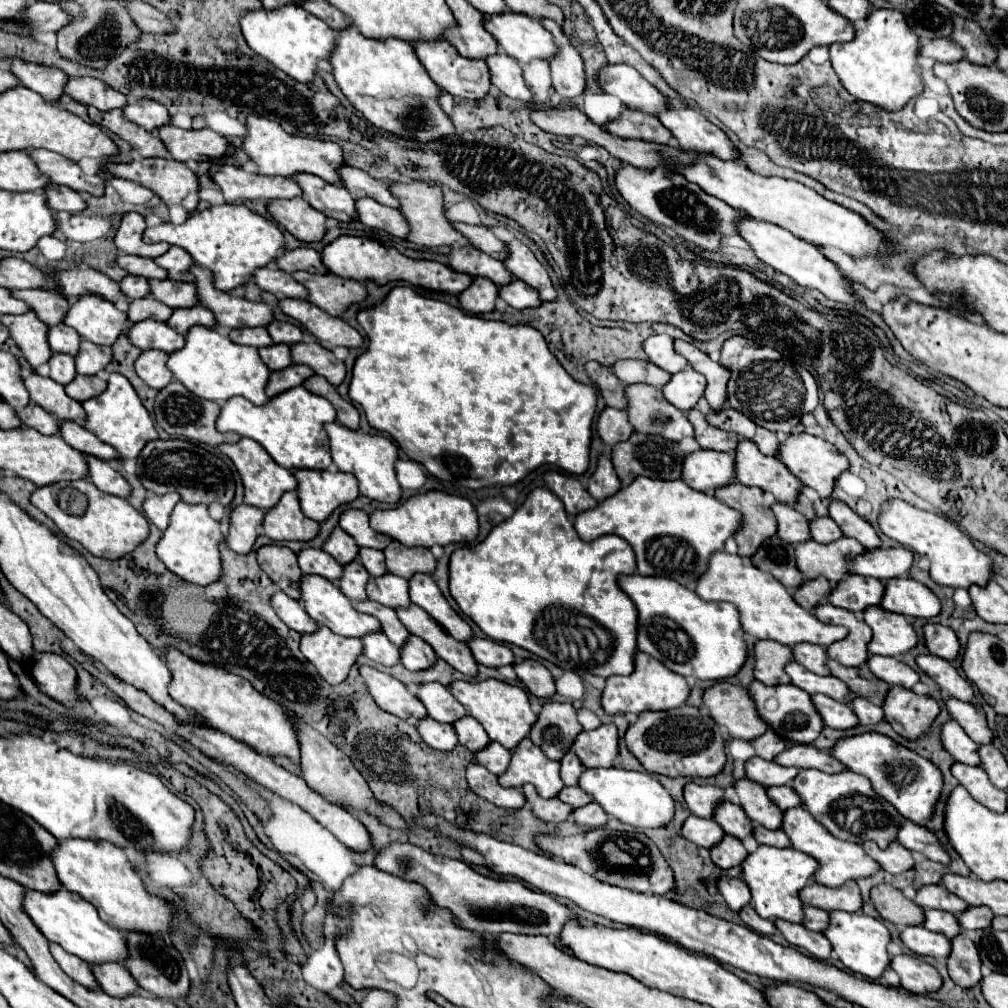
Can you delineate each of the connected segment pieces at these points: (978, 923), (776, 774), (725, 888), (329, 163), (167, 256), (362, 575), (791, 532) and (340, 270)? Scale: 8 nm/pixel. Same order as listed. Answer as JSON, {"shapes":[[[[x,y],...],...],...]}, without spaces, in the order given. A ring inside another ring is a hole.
{"shapes":[[[[969,906],[965,912],[957,916],[957,922],[963,930],[977,930],[987,928],[991,924],[993,912],[987,906]]],[[[757,756],[749,758],[745,762],[745,774],[749,780],[761,784],[761,786],[783,786],[783,784],[789,784],[795,776],[797,776],[799,770],[795,768],[785,768],[785,766],[779,766],[775,762],[767,762],[767,760],[761,760]]],[[[721,876],[717,880],[717,890],[723,896],[723,900],[727,902],[727,906],[735,912],[739,912],[739,908],[743,908],[745,904],[749,904],[751,894],[747,892],[747,884],[743,884],[741,878],[731,878],[731,876]]],[[[249,114],[245,120],[247,134],[243,136],[243,152],[255,162],[259,174],[267,176],[293,176],[297,172],[309,172],[315,176],[325,178],[327,182],[341,184],[337,176],[337,168],[345,164],[343,160],[343,150],[339,144],[329,142],[329,140],[317,140],[317,138],[301,138],[287,134],[279,122],[263,118],[259,114]]],[[[171,246],[163,256],[155,258],[155,264],[159,264],[161,268],[165,268],[167,270],[167,278],[171,278],[171,280],[193,282],[193,276],[187,274],[187,268],[193,264],[193,260],[179,246]],[[181,272],[185,272],[185,274],[181,274]]],[[[353,560],[343,566],[343,576],[339,578],[337,584],[347,598],[365,600],[367,598],[367,594],[365,594],[367,580],[369,580],[369,572],[357,560]]],[[[781,502],[773,504],[771,510],[777,518],[777,534],[781,536],[781,540],[787,540],[789,544],[799,544],[811,538],[809,528],[807,528],[809,520],[803,514],[799,514],[797,510]]],[[[339,236],[337,240],[333,240],[331,244],[327,244],[323,248],[321,260],[329,272],[343,276],[343,278],[351,278],[351,280],[359,280],[359,282],[371,278],[377,284],[387,284],[391,280],[405,280],[411,286],[421,286],[427,290],[437,290],[437,292],[447,292],[447,294],[463,292],[473,280],[471,276],[459,274],[445,264],[439,264],[433,260],[413,260],[413,258],[407,258],[401,252],[397,252],[393,246],[385,248],[377,240],[357,238],[357,236]]]]}

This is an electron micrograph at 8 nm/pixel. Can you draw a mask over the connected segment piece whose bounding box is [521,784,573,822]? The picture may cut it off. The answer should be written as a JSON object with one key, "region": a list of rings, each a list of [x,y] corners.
{"region":[[[525,784],[521,788],[521,792],[525,794],[525,800],[531,806],[531,812],[545,822],[563,822],[563,820],[567,820],[567,816],[573,810],[569,804],[561,802],[559,798],[541,798],[535,792],[535,788],[531,788],[529,784]]]}

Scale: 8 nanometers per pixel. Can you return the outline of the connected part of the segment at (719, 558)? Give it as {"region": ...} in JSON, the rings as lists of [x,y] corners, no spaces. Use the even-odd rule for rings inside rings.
{"region":[[[723,550],[713,552],[707,570],[697,578],[697,596],[703,600],[725,600],[737,606],[741,626],[747,634],[757,640],[775,640],[785,646],[795,646],[799,642],[811,642],[819,646],[829,646],[843,636],[847,636],[847,628],[823,624],[809,610],[801,608],[789,594],[789,590],[779,584],[771,574],[757,570],[753,564],[745,562],[739,554],[727,554]]]}

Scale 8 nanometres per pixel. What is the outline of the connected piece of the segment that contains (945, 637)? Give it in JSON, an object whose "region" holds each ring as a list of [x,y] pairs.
{"region":[[[925,624],[923,626],[923,638],[925,638],[925,646],[929,648],[931,654],[945,658],[945,660],[953,660],[959,654],[959,640],[955,636],[955,632],[951,632],[949,626],[941,626],[941,624]]]}

